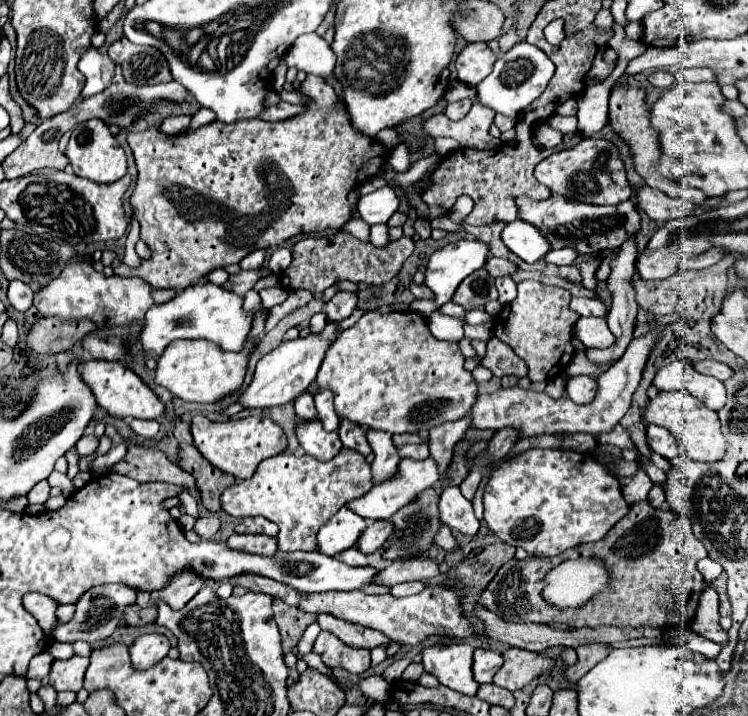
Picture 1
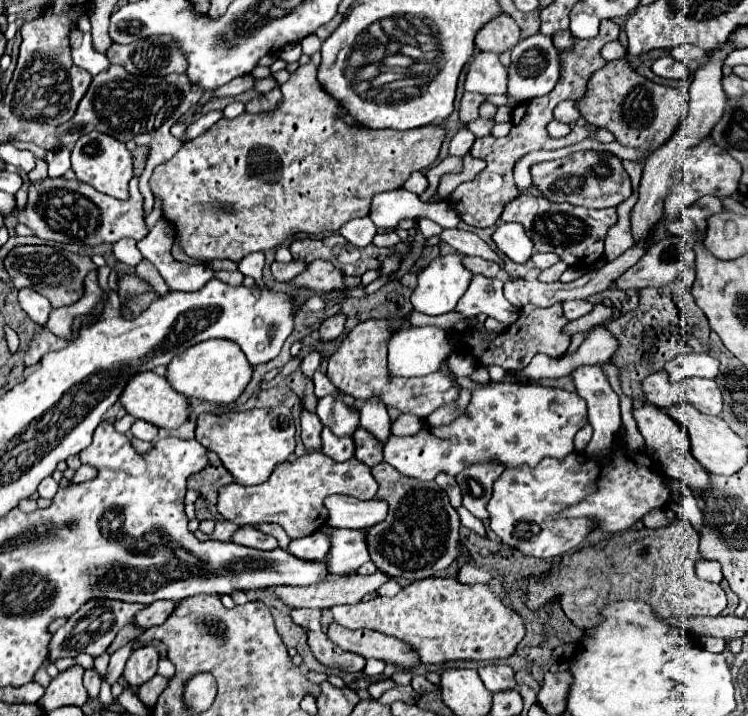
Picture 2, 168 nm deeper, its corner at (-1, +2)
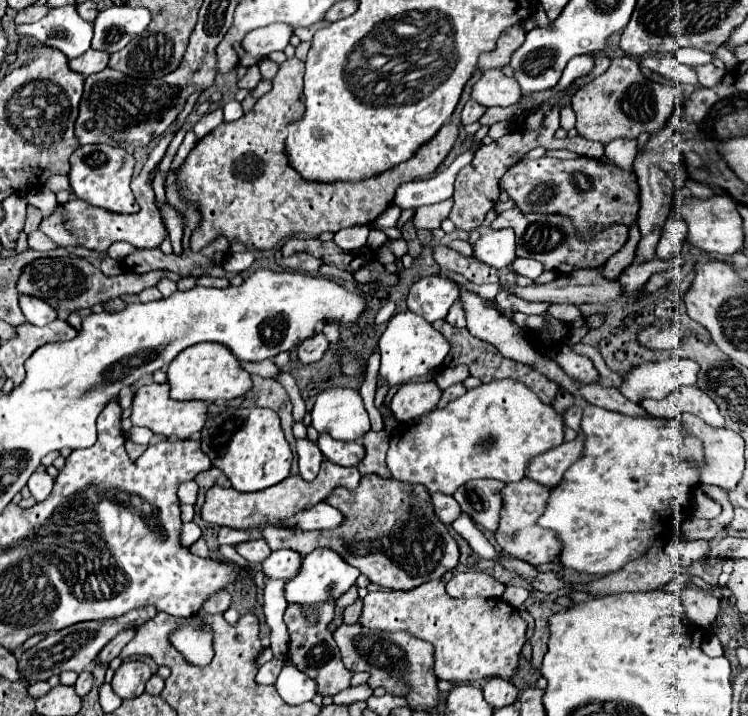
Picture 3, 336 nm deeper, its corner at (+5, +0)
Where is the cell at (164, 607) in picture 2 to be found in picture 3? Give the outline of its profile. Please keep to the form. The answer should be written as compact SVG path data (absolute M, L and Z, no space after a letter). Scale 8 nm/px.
M124 629L122 633L118 633L102 651L100 651L100 655L98 655L98 661L102 661L102 663L110 663L114 657L118 657L118 653L120 653L120 649L134 637L134 633L136 633L136 629Z

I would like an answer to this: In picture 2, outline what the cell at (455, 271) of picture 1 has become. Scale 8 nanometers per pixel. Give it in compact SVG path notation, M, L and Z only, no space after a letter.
M460 253L440 255L418 275L418 285L412 293L412 305L416 311L420 311L424 315L444 315L448 311L454 311L458 299L468 289L470 279L472 279L472 273L462 265Z

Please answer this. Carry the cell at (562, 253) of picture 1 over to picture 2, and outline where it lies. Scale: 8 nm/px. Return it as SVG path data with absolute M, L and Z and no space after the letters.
M534 253L534 255L530 257L530 261L534 263L536 269L548 269L548 267L552 267L554 263L558 263L556 255L552 255L552 253Z

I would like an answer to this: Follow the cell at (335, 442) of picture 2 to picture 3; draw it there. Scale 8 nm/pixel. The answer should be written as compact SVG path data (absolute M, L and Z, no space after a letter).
M326 433L318 437L318 447L328 461L342 467L354 467L364 455L364 447L360 441L352 441L352 443L334 441L332 437L326 437Z

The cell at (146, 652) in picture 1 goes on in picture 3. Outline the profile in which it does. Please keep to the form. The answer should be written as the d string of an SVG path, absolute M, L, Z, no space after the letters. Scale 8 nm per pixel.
M124 661L112 679L112 689L122 699L132 699L144 693L144 685L150 679L152 671L144 661Z

